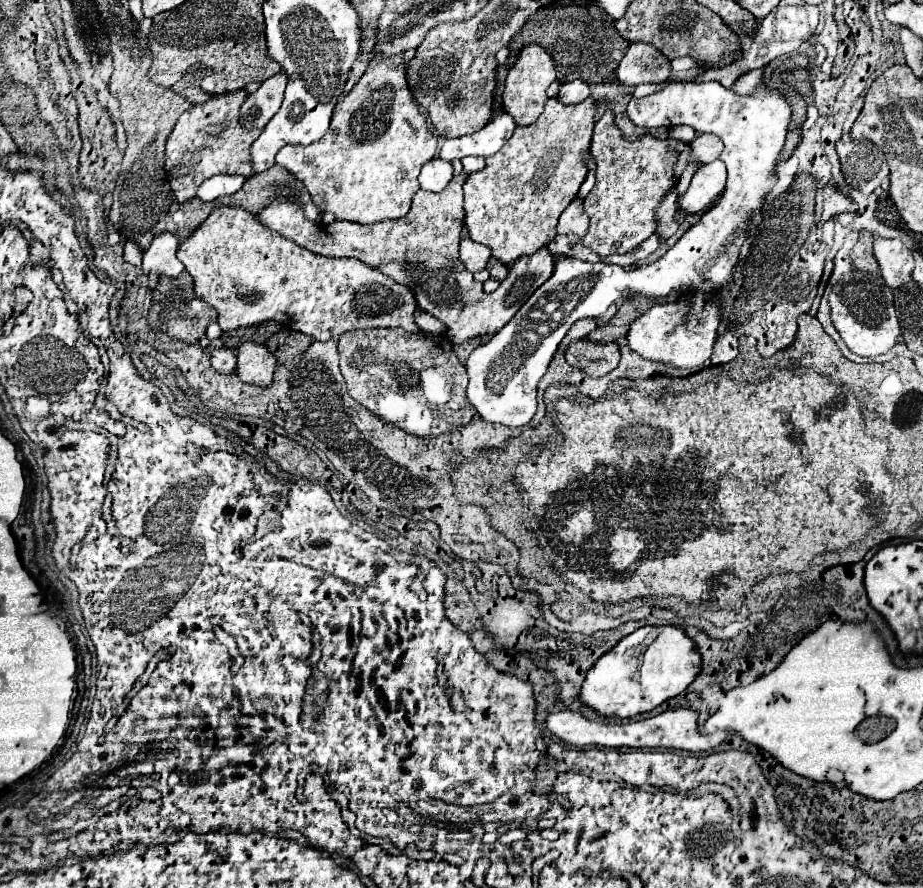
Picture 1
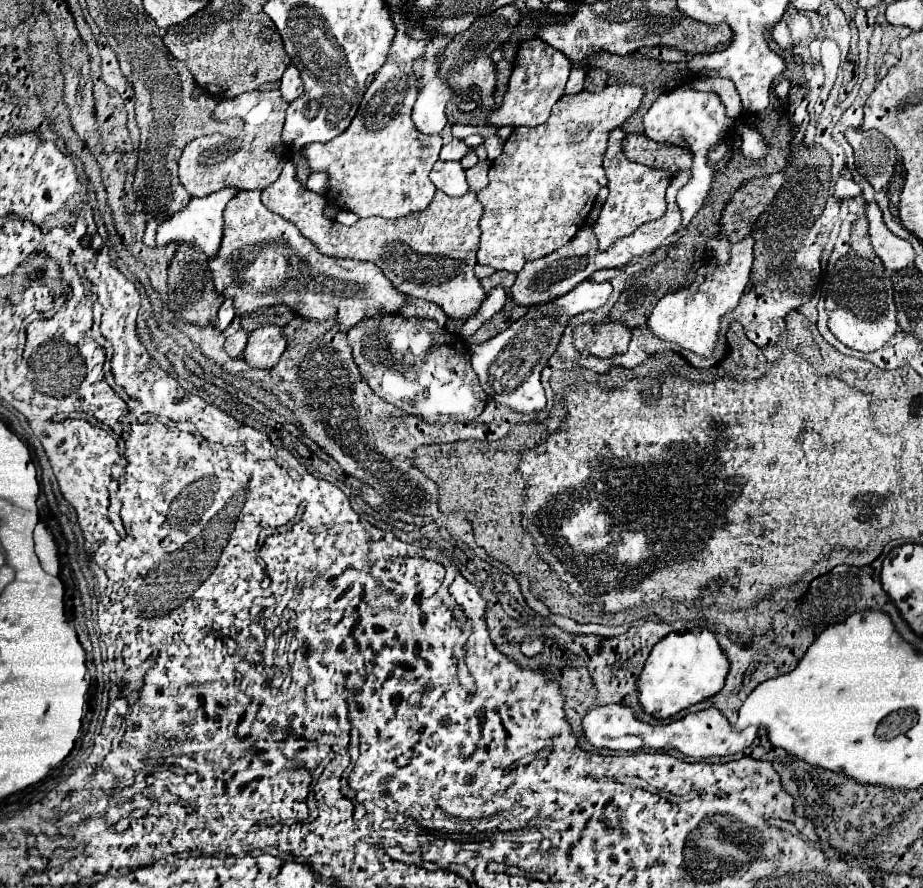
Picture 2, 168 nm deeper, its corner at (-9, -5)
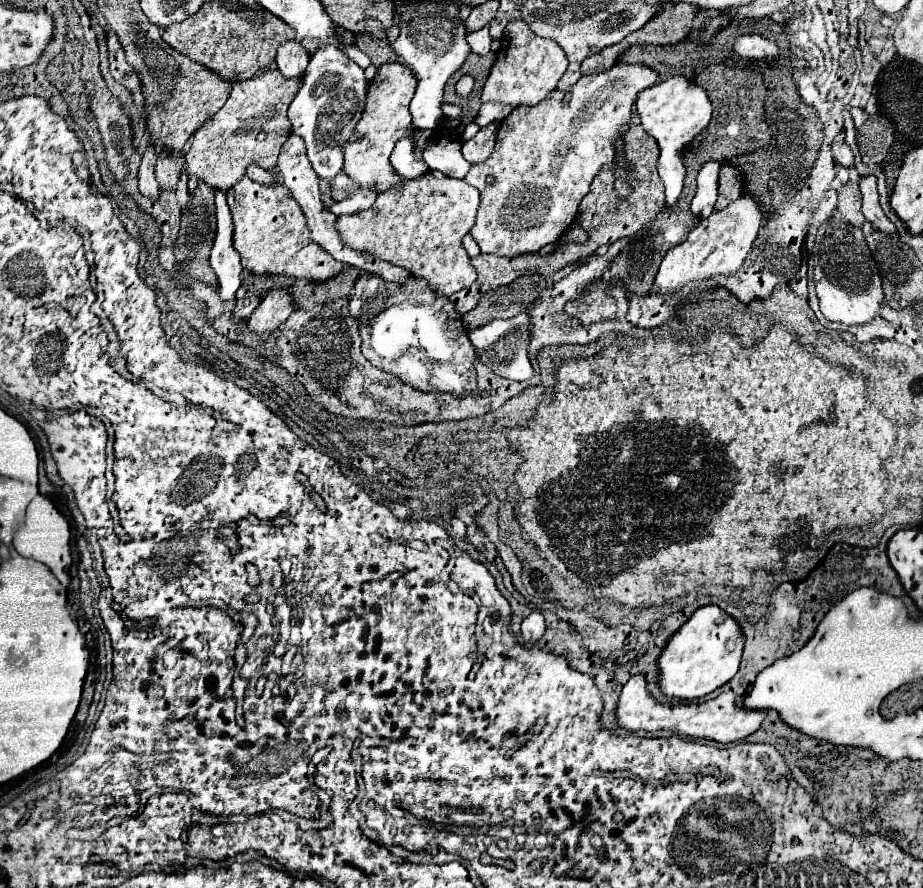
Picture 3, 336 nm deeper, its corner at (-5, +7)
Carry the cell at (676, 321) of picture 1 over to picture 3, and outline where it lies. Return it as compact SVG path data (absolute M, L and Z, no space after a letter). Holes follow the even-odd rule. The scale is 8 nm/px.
M743 192L737 200L729 202L727 208L713 210L709 218L699 220L697 228L691 230L685 242L673 246L665 254L655 278L655 288L659 292L673 292L689 280L705 280L715 274L737 272L747 252L751 250L753 240L757 238L761 222L765 222L763 206L749 192Z

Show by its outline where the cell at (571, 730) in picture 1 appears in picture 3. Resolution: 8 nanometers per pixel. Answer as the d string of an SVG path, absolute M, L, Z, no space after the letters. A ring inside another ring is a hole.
M637 674L631 678L621 692L619 706L615 710L617 722L621 728L635 732L635 730L645 730L645 732L655 732L655 730L669 730L675 734L691 736L691 738L707 738L713 742L729 744L729 742L739 742L759 730L761 722L765 720L767 712L765 710L743 710L735 704L735 694L723 692L713 700L701 702L701 704L659 704L651 692L647 690L647 680Z

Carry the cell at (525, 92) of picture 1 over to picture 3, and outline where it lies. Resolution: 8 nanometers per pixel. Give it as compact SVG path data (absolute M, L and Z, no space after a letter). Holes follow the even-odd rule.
M511 20L505 26L503 46L497 52L497 60L485 82L481 100L483 102L493 100L509 106L535 106L551 90L555 90L565 70L567 70L567 56L563 48L557 46L557 42L537 36L533 30L529 30L527 22L523 20Z

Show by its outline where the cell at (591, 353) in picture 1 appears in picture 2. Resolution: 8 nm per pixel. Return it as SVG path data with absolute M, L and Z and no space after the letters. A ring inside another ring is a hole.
M605 322L599 326L585 324L573 332L573 344L579 352L589 352L591 356L611 358L615 354L625 354L629 348L631 330L619 322Z

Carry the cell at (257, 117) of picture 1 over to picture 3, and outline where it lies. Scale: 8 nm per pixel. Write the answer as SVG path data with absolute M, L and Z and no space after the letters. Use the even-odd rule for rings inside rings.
M289 40L277 48L275 62L285 78L301 78L309 64L309 54L297 40Z

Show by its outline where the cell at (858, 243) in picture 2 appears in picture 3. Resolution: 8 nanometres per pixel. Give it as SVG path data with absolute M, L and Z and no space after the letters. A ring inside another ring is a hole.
M847 182L837 190L837 210L849 224L863 226L865 218L861 212L861 194L855 182Z

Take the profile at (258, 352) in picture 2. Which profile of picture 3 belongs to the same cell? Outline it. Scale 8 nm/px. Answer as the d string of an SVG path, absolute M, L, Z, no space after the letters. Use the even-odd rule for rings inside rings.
M271 290L261 304L255 308L255 312L249 318L249 328L253 332L265 332L275 330L279 324L283 324L289 314L293 312L293 296L289 290Z

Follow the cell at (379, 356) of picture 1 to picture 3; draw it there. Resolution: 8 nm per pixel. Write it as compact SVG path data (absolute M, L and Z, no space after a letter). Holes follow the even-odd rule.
M365 274L359 276L355 282L355 296L349 302L349 312L353 318L359 320L359 332L363 338L361 350L363 356L391 372L393 376L401 378L405 384L415 386L417 390L427 390L427 392L451 392L457 396L467 396L475 390L477 386L477 376L475 376L475 348L471 346L467 338L467 328L461 322L461 314L453 310L455 306L449 302L447 296L435 294L435 288L421 278L407 278L405 284L395 284L395 282L383 282L377 274Z

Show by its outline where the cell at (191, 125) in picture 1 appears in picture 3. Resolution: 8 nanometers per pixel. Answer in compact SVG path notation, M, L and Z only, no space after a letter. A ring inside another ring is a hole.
M277 70L235 82L225 106L213 116L213 120L205 122L195 132L193 146L185 154L187 174L225 192L245 176L249 162L255 162L265 170L273 170L277 166L279 150L291 134L287 108L299 88L301 78L285 78Z

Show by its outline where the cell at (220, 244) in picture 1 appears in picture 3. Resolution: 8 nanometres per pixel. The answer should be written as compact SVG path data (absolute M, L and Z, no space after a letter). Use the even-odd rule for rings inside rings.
M243 176L233 188L227 190L227 202L235 222L233 244L241 256L241 264L249 274L285 274L293 278L309 278L313 282L323 282L345 268L343 262L337 262L331 254L309 238L307 222L303 218L301 206L291 196L291 190L277 184L259 184Z

